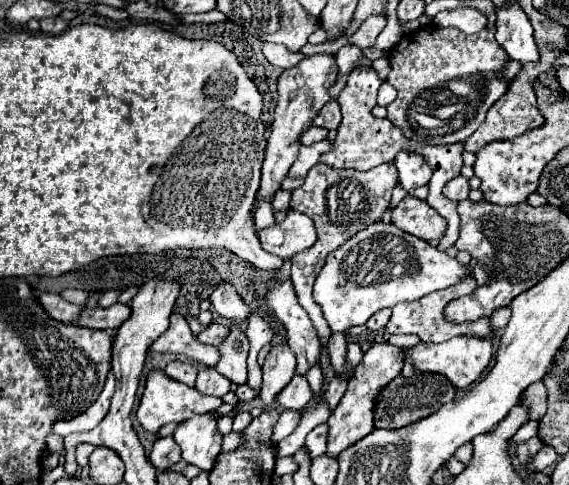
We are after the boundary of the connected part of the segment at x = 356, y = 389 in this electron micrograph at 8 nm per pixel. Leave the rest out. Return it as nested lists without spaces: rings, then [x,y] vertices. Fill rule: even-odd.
[[[388,342],[372,344],[372,348],[364,354],[362,362],[354,368],[354,378],[348,380],[348,390],[328,420],[328,450],[326,450],[328,456],[338,458],[342,450],[350,448],[352,444],[356,444],[374,430],[372,400],[376,392],[380,392],[380,388],[388,384],[388,380],[394,380],[402,372],[402,366],[404,366],[404,348],[392,346]]]

